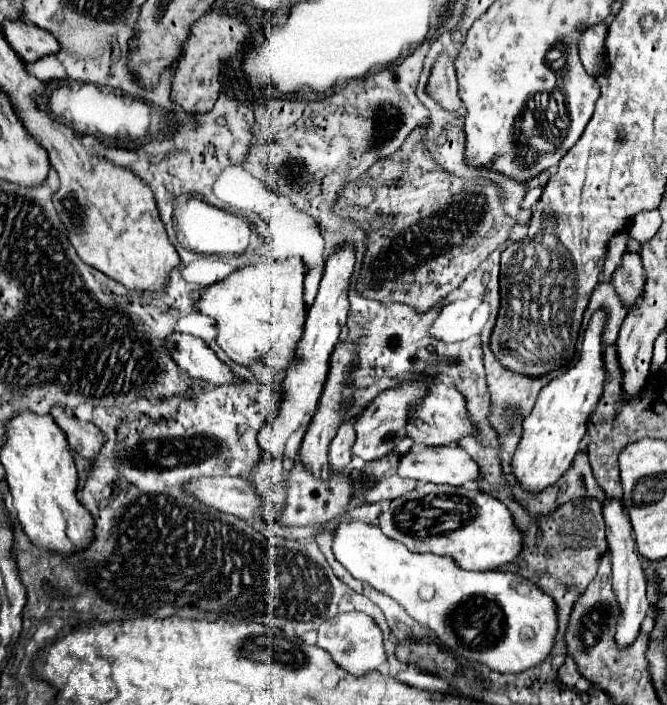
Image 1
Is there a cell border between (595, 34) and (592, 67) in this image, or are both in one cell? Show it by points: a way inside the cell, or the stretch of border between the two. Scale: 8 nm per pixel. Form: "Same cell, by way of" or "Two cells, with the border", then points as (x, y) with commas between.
Same cell, by way of (590, 51)

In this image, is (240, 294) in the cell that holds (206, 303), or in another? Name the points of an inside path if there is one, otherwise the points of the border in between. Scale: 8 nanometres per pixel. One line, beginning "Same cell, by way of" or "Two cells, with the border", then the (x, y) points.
Same cell, by way of (223, 300)

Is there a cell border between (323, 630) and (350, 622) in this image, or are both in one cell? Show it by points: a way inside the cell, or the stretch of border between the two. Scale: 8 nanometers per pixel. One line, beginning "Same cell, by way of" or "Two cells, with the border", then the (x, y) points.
Same cell, by way of (337, 627)

